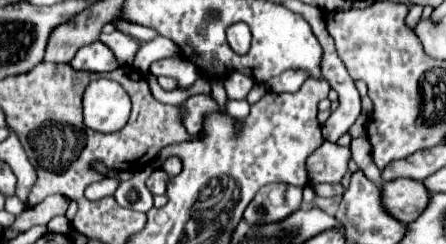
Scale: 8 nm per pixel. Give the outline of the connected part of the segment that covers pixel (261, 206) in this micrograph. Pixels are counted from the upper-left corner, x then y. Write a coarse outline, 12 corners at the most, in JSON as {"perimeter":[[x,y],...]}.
{"perimeter":[[264,185],[244,211],[250,225],[282,221],[302,203],[302,189]]}

